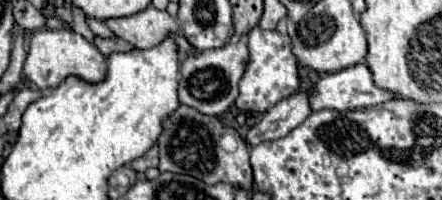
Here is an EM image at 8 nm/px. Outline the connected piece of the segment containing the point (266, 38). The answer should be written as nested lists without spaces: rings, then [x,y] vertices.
[[[252,28],[248,32],[248,64],[244,76],[240,78],[240,96],[234,100],[234,106],[242,112],[266,112],[282,98],[294,94],[300,86],[298,78],[298,62],[292,54],[292,42],[288,34],[280,34],[276,30],[260,30]]]

